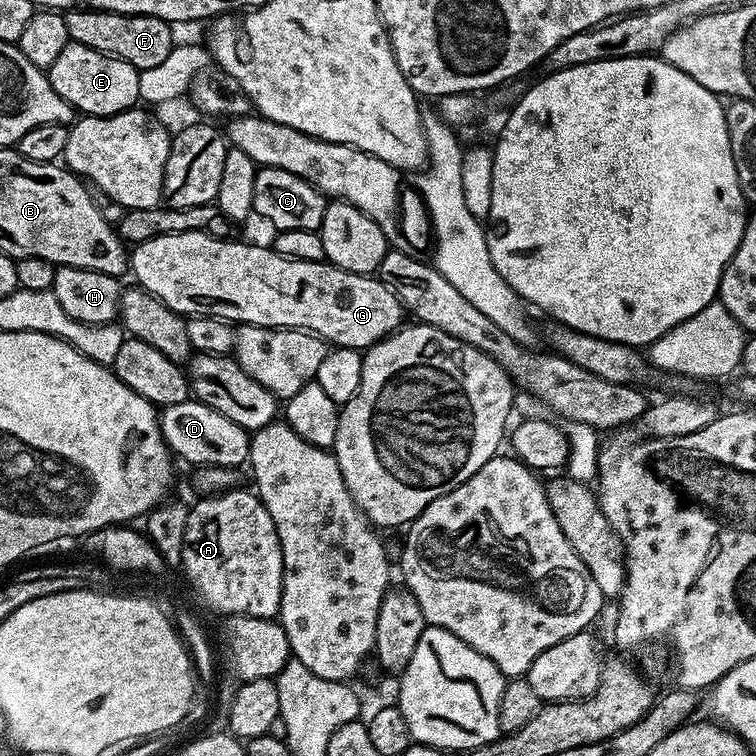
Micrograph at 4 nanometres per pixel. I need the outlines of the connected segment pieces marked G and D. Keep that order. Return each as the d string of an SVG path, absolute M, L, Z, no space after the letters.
M183 232L182 234L162 234L158 238L150 238L146 242L135 245L130 252L130 272L136 275L135 283L143 288L154 298L162 301L167 308L174 310L178 315L191 318L194 316L215 316L217 320L227 320L236 326L253 324L259 328L294 328L311 332L320 337L321 340L337 348L359 348L367 350L371 344L376 344L380 340L396 331L405 323L406 309L400 303L398 297L392 293L392 289L384 284L380 279L372 274L361 274L358 272L347 272L341 268L327 262L302 262L301 260L287 260L284 256L279 256L272 251L271 247L260 244L239 244L233 238L221 238L219 236L209 236L206 232Z
M189 398L181 403L165 405L159 417L160 432L169 451L175 457L190 462L190 465L240 468L247 463L251 441L248 430L231 422L208 404Z

